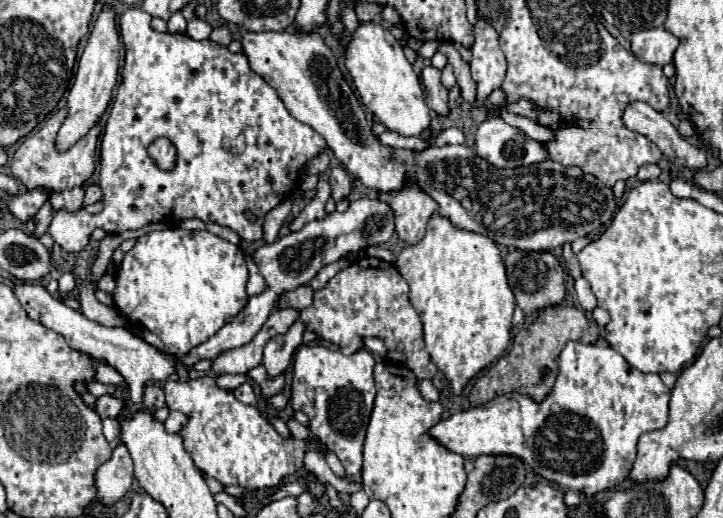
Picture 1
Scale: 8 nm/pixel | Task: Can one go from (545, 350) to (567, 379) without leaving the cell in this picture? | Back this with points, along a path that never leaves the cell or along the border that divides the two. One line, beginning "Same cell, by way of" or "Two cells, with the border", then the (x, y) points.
Two cells, with the border (534, 401), (543, 401), (553, 390), (558, 375), (558, 360), (561, 351), (568, 342), (580, 341), (591, 345)

